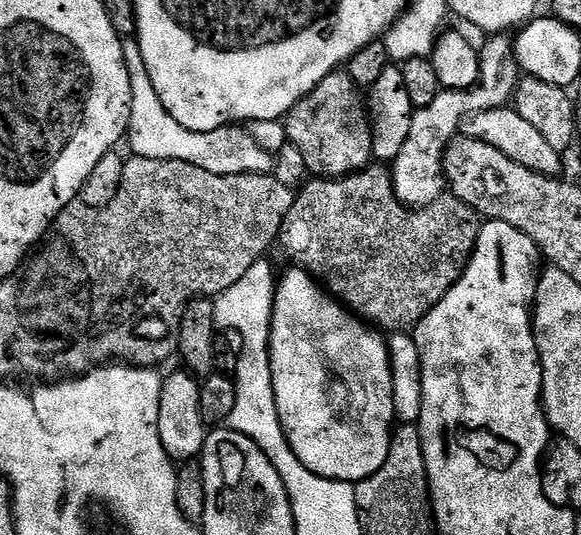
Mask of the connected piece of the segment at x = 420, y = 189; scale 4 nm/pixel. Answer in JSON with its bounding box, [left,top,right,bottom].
[391,91,463,209]

